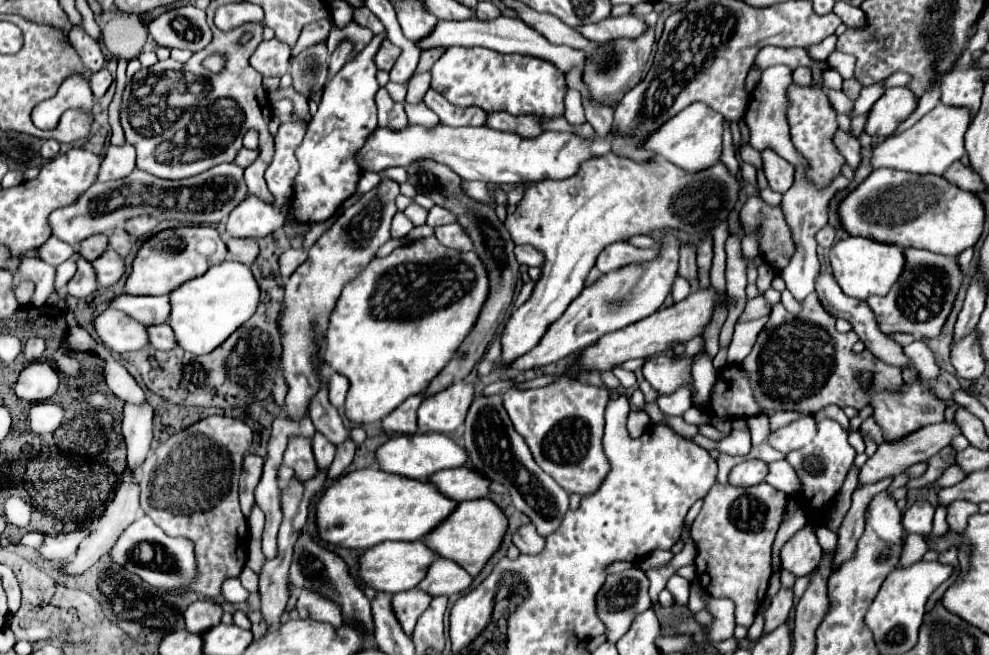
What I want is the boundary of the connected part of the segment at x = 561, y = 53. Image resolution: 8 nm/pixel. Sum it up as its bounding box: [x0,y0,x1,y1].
[420,16,586,72]

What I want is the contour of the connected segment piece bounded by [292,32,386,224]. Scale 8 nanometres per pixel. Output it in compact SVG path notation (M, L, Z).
M386 32L376 34L370 44L352 60L348 60L344 68L324 86L318 112L316 116L312 116L304 142L296 150L300 172L294 182L292 206L300 222L316 224L328 220L356 190L360 168L354 162L354 154L364 144L366 136L376 128L374 96L380 86L376 80L378 68L374 64L374 56L384 38Z

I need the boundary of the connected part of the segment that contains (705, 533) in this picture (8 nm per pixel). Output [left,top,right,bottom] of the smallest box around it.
[692,482,788,628]

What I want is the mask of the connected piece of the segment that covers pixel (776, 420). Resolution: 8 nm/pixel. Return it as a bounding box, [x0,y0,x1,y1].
[770,412,800,430]

